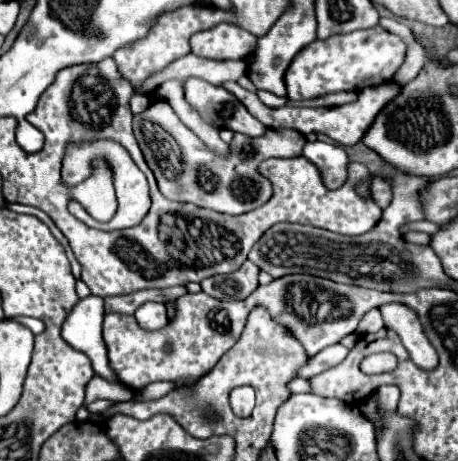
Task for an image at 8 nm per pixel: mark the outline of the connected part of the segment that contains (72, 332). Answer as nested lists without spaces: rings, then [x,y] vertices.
[[[88,295],[86,299],[80,299],[78,305],[72,307],[72,311],[66,315],[62,323],[62,339],[70,347],[86,353],[92,361],[94,371],[100,377],[116,381],[114,371],[108,367],[108,355],[102,341],[102,317],[104,317],[102,297]]]

